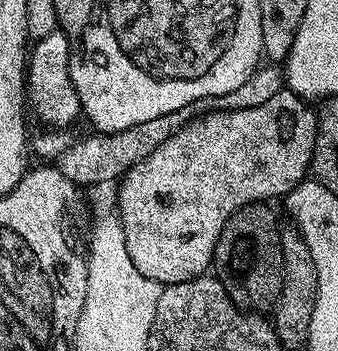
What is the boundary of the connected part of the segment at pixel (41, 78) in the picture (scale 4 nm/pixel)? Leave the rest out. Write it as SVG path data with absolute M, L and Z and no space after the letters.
M56 29L47 37L36 40L27 55L27 70L25 73L27 88L27 107L37 114L37 119L49 129L65 129L68 123L73 123L81 115L79 93L71 85L69 72L69 39L65 32Z

